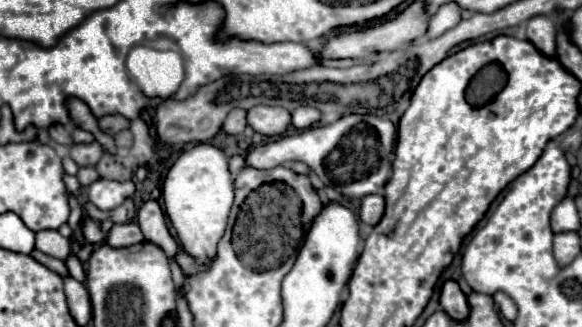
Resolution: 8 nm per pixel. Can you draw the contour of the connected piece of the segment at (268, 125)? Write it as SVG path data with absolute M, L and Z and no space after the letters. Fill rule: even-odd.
M257 105L247 111L247 123L253 127L253 131L273 137L283 135L291 123L291 113L283 107L269 107L269 105Z

